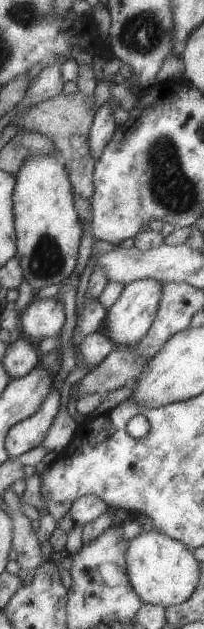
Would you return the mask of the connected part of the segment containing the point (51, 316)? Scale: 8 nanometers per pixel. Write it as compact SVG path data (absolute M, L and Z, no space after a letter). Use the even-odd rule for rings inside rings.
M34 296L30 304L18 316L18 327L29 337L42 339L57 337L63 327L63 305L55 299L39 299Z

